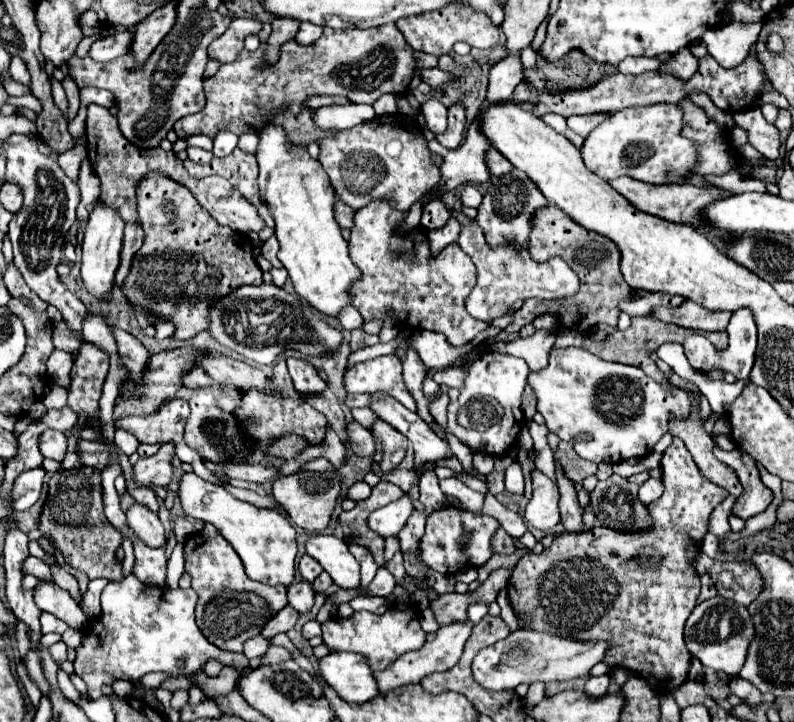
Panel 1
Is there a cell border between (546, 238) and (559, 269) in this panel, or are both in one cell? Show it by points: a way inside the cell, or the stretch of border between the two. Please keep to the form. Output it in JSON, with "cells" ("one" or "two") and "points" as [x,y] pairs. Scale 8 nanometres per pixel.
{"cells":"two","points":[[532,298],[562,299],[573,297],[575,293],[578,293],[580,279],[563,258],[553,257],[545,262],[533,261],[526,246]]}

